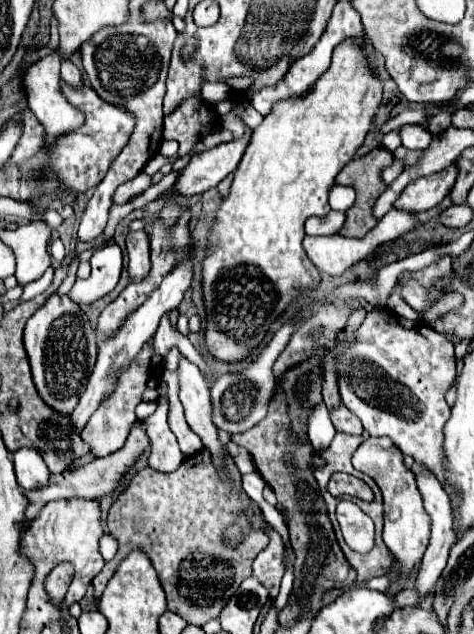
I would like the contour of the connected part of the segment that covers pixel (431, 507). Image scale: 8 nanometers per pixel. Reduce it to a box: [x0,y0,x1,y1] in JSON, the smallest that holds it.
[415,472,457,598]

